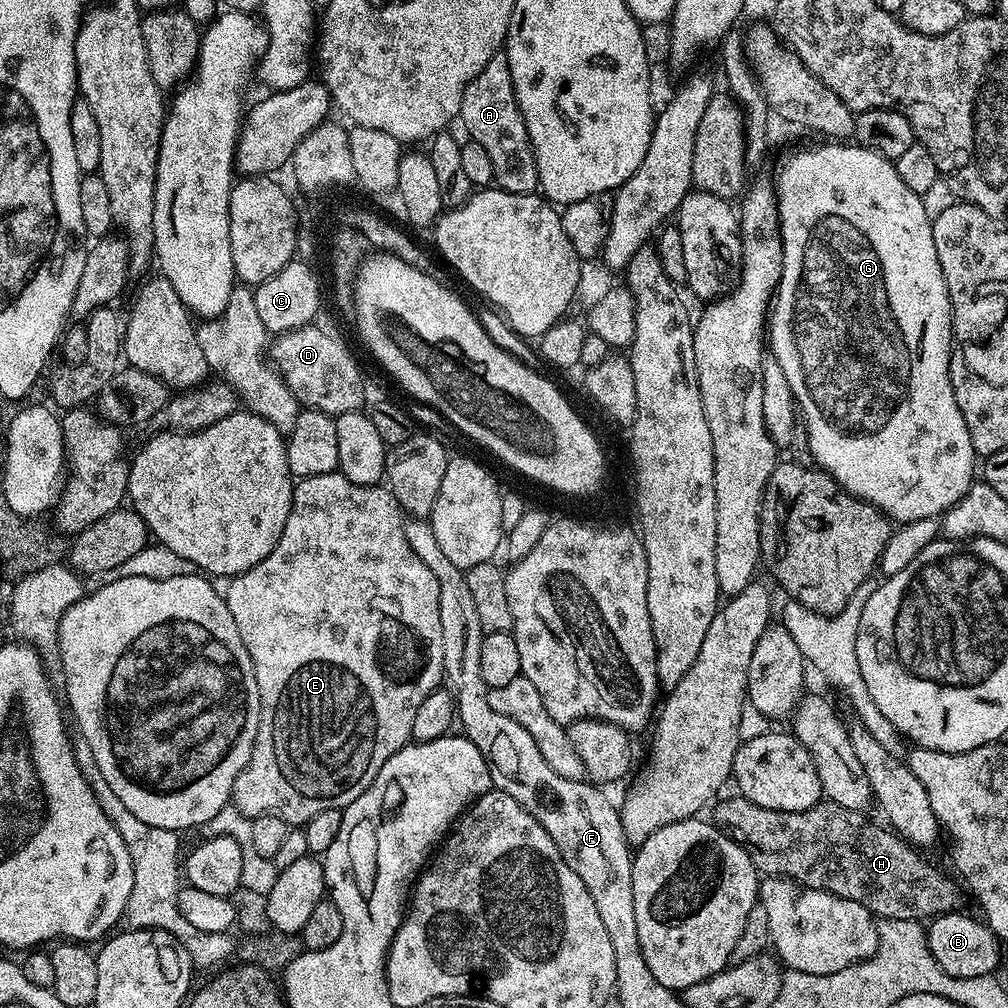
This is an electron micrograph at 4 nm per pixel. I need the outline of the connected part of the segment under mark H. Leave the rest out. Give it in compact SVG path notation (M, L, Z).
M732 794L729 800L717 799L711 812L711 823L727 834L735 844L742 846L750 862L756 867L757 873L765 877L782 876L806 888L817 888L853 900L866 906L873 917L884 920L928 922L933 916L941 916L943 912L954 912L961 907L960 892L956 889L955 879L952 881L946 873L939 872L924 857L927 855L921 854L907 840L900 839L895 831L871 824L863 811L846 810L846 806L838 806L832 800L824 798L819 804L806 810L783 812L758 806L745 796Z

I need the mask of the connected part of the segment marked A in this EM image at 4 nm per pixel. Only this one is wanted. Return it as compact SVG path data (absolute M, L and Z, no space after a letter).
M503 50L496 52L494 58L490 58L490 62L486 62L486 66L482 66L482 70L466 86L466 90L462 94L462 106L458 120L459 123L464 123L464 128L469 132L467 135L470 139L478 142L478 146L482 146L482 150L486 150L487 156L490 157L490 163L494 166L492 178L495 187L514 194L535 193L537 191L540 179L534 162L532 143L528 137L526 122L518 110L518 102L514 98L514 84L510 78L510 66Z

